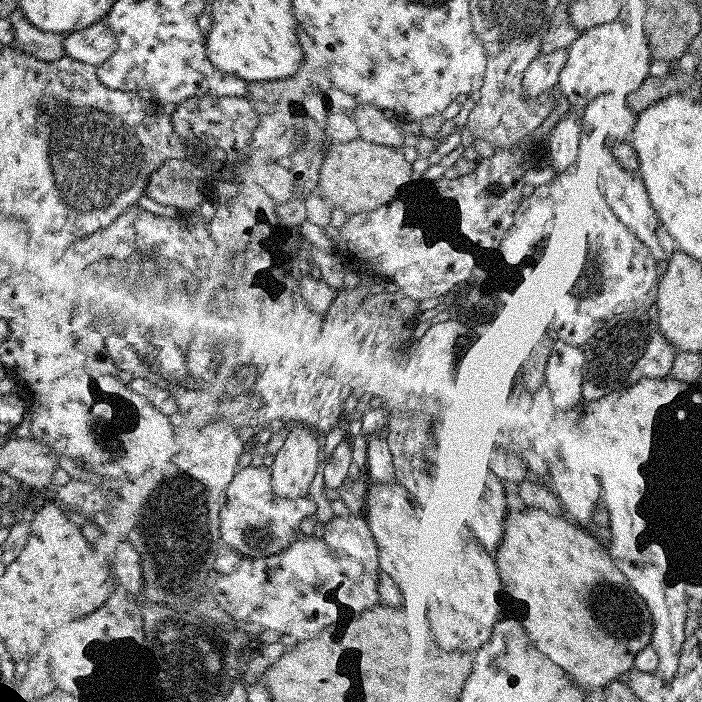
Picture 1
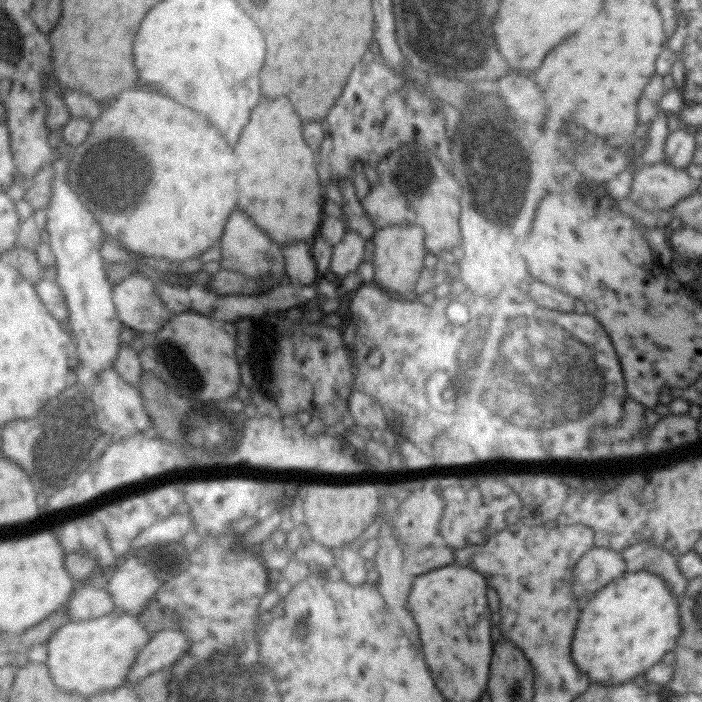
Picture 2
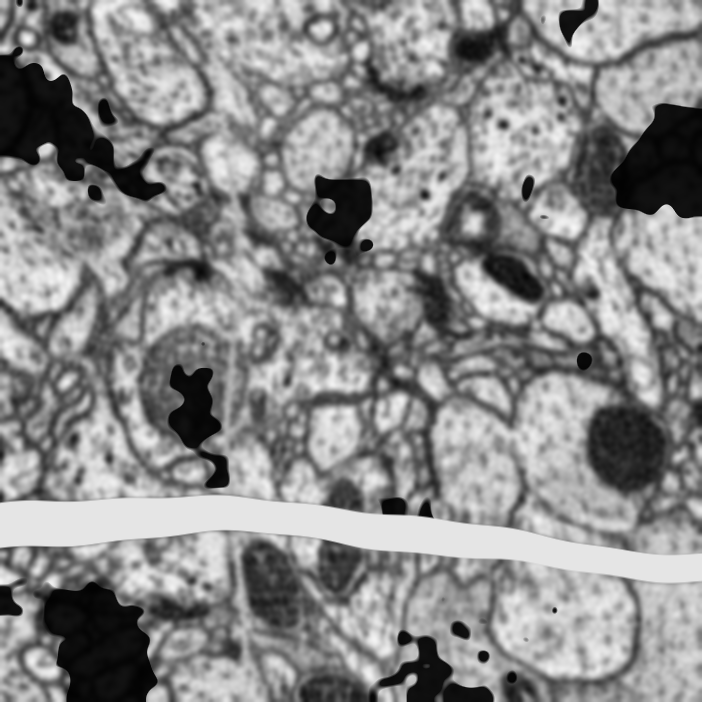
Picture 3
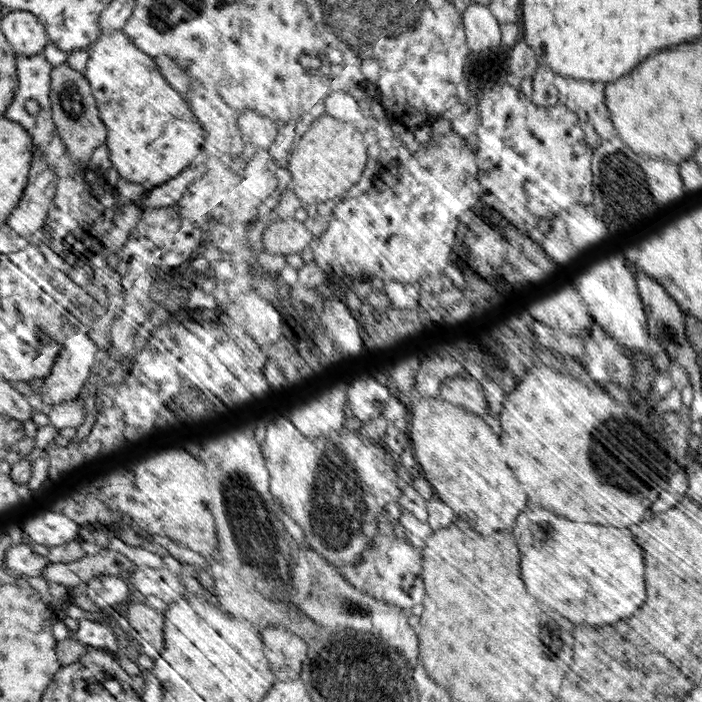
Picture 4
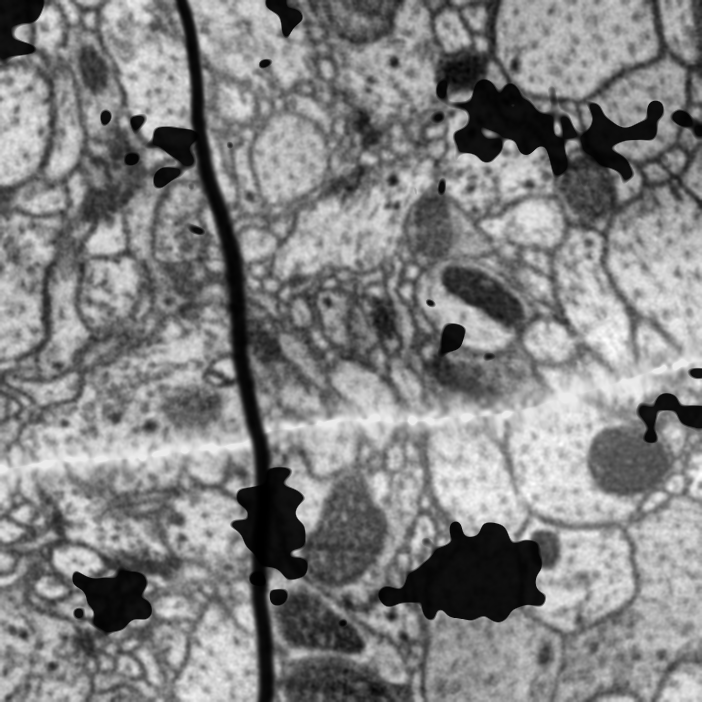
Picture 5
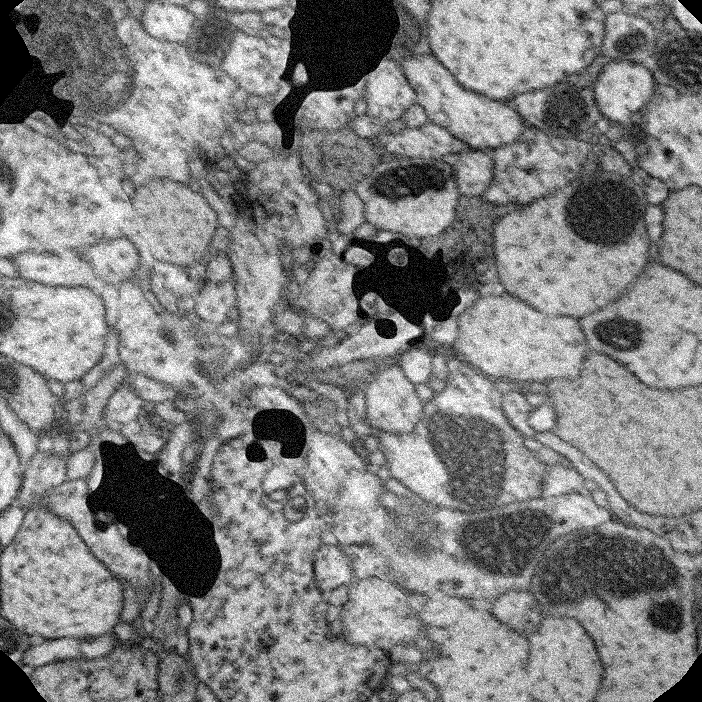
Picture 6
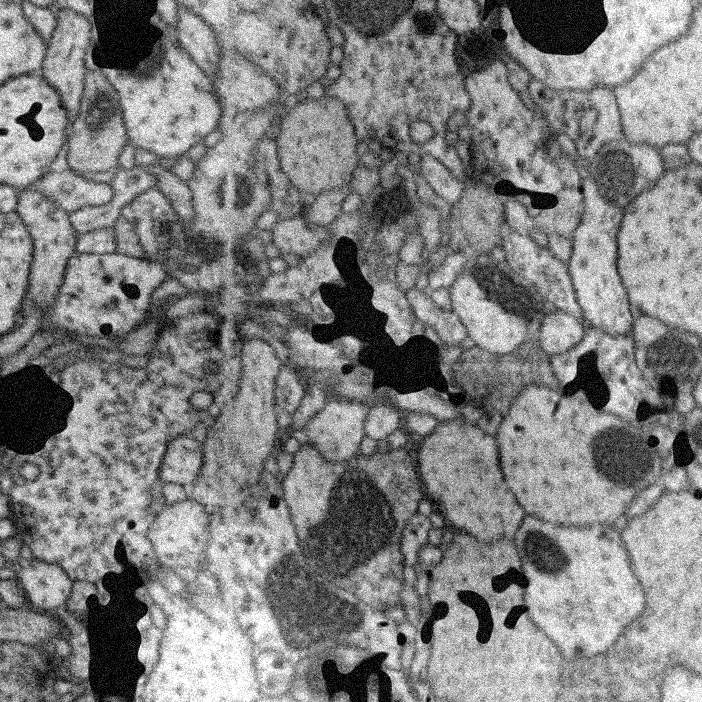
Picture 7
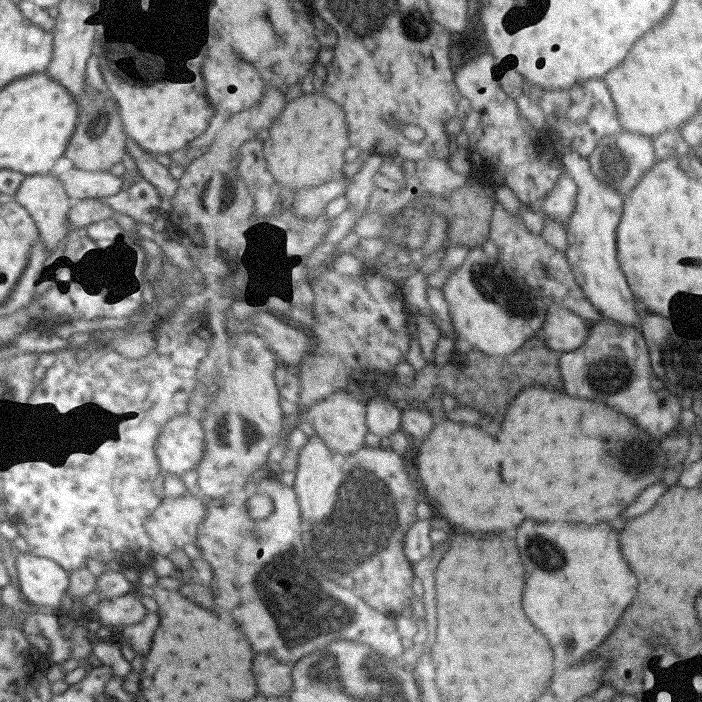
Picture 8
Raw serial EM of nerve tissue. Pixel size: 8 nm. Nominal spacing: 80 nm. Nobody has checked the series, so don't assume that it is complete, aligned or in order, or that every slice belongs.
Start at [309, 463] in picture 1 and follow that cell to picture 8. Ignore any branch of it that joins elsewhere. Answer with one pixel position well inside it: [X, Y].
[342, 424]

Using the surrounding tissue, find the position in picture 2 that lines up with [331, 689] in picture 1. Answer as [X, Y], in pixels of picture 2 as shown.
[339, 18]

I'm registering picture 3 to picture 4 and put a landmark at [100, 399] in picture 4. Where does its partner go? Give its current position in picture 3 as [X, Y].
[109, 337]

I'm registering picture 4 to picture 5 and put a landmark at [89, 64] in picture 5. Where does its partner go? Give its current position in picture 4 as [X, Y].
[73, 111]

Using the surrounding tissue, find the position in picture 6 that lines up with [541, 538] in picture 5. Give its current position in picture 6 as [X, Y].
[609, 328]

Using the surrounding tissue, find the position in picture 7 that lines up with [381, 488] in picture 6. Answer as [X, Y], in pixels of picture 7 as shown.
[268, 486]

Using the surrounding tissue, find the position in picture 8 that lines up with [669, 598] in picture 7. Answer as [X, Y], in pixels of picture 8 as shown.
[662, 595]

